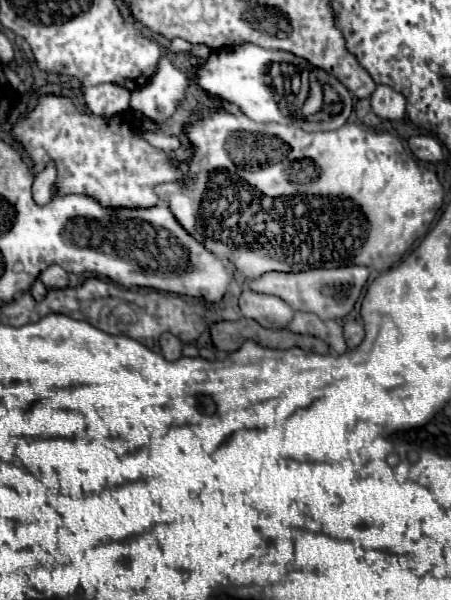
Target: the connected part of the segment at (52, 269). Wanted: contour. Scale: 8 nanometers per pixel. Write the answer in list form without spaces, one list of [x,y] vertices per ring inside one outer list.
[[[49,265],[49,267],[41,273],[39,279],[45,283],[45,287],[53,287],[53,289],[63,289],[63,287],[67,287],[67,283],[69,283],[67,273],[65,273],[59,265]]]

